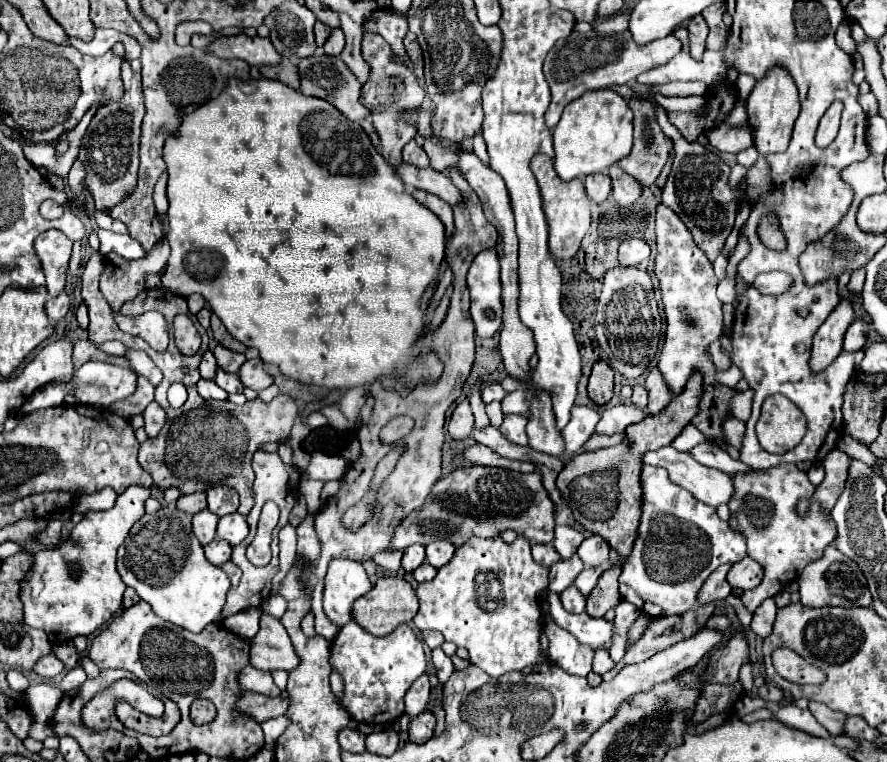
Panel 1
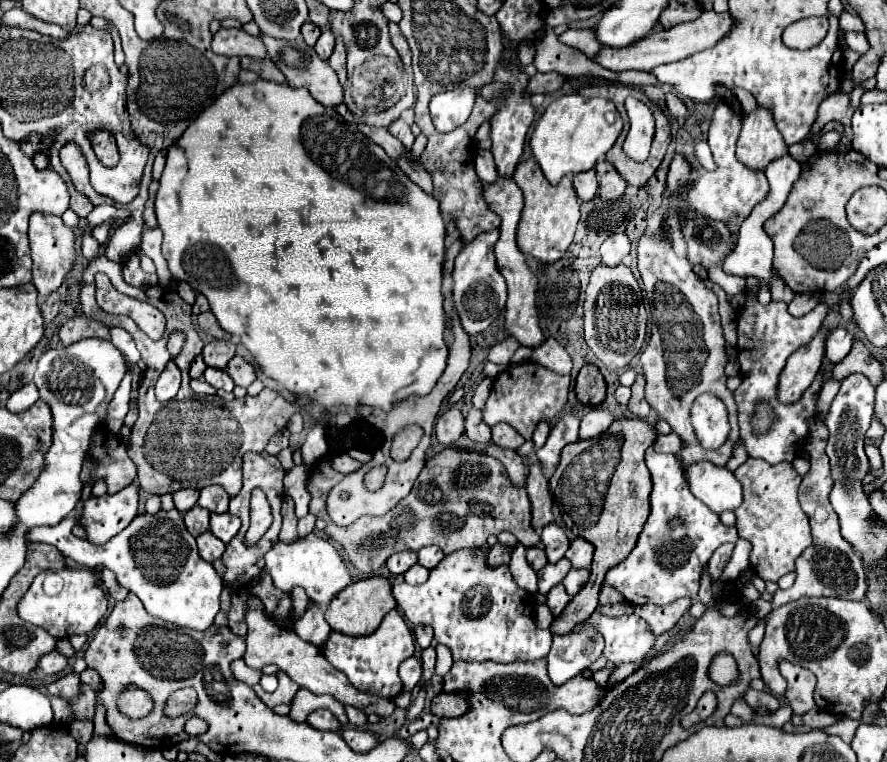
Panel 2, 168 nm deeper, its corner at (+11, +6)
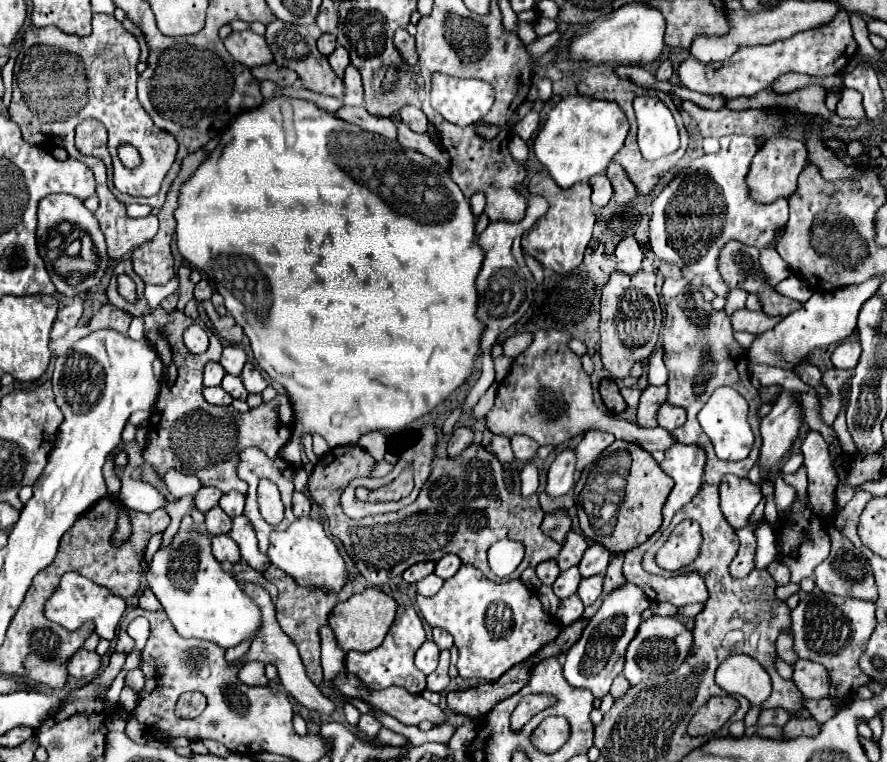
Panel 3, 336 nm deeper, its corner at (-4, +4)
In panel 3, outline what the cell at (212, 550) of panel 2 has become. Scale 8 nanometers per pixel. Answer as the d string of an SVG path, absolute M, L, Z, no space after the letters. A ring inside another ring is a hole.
M230 535L212 537L212 555L216 557L218 563L224 563L224 565L234 565L240 561L238 545L232 541Z

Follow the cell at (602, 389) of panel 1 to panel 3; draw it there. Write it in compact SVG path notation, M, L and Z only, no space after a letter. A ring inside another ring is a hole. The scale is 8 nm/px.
M604 379L600 383L600 395L602 395L602 401L604 405L608 407L608 411L612 413L622 413L626 409L626 401L622 399L620 391L618 391L618 385L610 379Z

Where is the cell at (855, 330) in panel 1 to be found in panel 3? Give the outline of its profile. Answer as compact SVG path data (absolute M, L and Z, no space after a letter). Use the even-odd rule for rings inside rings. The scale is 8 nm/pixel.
M850 339L850 341L844 341L842 345L836 347L836 351L832 353L832 363L834 367L838 369L854 369L858 359L860 359L860 343Z

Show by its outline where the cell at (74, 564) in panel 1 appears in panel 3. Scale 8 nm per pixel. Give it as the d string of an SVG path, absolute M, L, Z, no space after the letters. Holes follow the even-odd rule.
M66 573L56 589L56 593L48 599L46 603L46 617L66 629L78 629L84 621L92 619L96 623L96 633L102 637L102 639L114 639L116 637L116 631L118 631L118 625L120 625L120 619L126 611L126 603L124 599L108 593L108 589L104 589L102 585L78 575L78 573Z

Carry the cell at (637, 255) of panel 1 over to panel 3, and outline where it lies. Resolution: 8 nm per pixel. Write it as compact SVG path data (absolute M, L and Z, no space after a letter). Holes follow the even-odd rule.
M626 237L616 245L616 259L618 259L618 271L632 275L640 271L644 253L634 237Z

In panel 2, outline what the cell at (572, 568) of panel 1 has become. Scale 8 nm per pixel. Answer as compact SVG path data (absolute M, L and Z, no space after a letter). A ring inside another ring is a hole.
M567 557L559 559L557 563L547 563L541 571L537 571L537 577L539 577L539 593L541 595L547 595L551 587L555 587L557 583L563 581L563 577L569 573L571 569L571 563Z

